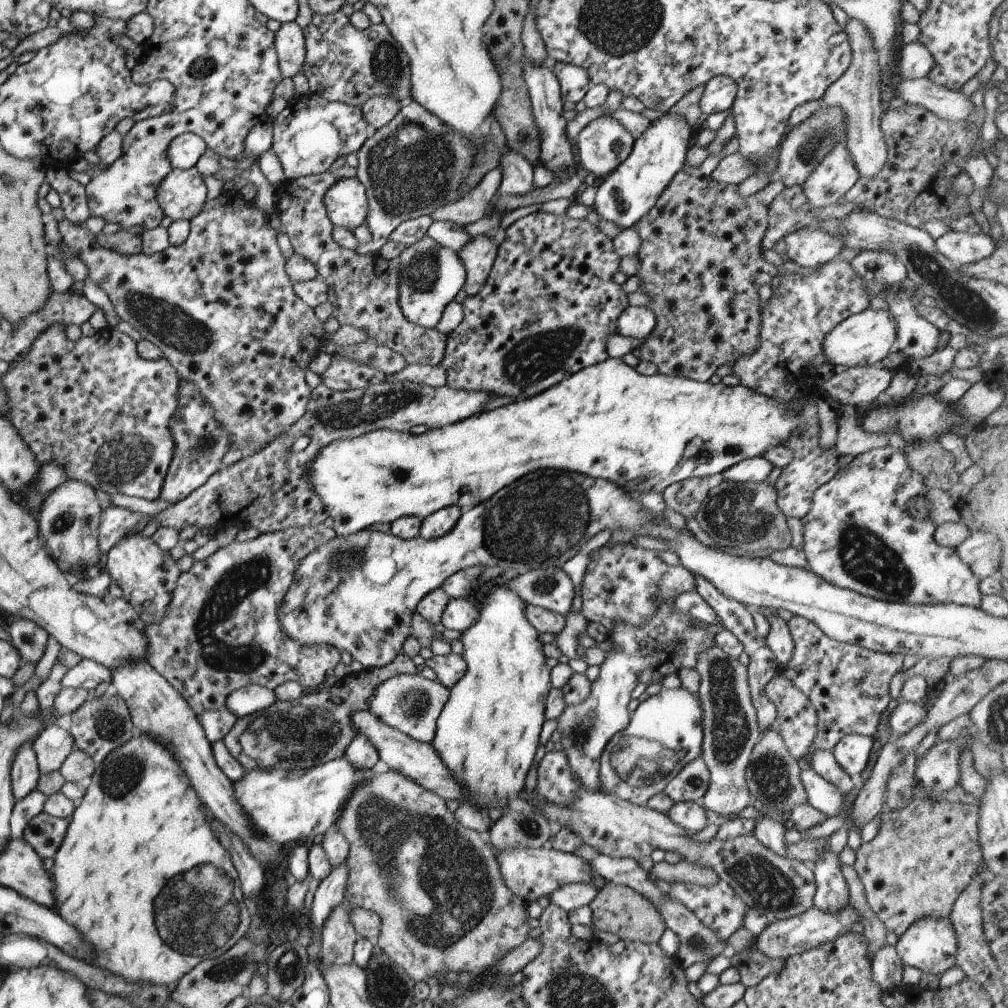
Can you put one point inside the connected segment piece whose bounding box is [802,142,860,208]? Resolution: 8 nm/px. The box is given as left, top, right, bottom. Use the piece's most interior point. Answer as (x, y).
(833, 176)

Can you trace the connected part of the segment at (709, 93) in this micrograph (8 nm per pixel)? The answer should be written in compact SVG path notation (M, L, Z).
M718 75L705 85L698 106L703 118L707 115L732 109L735 105L736 84L731 78Z

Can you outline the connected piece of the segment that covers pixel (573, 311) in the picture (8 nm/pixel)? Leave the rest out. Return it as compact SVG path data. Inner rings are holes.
M537 211L513 222L505 229L505 240L496 248L496 258L491 266L489 277L473 297L463 298L461 304L463 319L446 336L443 359L440 361L446 373L446 386L453 389L466 389L467 391L486 391L490 396L513 396L515 400L527 399L548 390L583 368L604 362L608 358L605 351L607 340L617 333L615 327L617 318L629 306L627 294L623 292L623 288L612 281L615 272L618 272L619 262L620 257L615 255L612 240L599 232L597 224L590 224L585 218L571 219L566 215L554 216ZM531 316L537 322L531 324L529 322Z

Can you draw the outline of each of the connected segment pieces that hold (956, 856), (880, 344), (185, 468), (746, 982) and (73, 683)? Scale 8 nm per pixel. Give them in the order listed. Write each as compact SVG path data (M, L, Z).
M922 796L921 798L913 798L908 801L908 804L901 809L889 809L884 805L883 812L880 816L880 824L875 837L868 843L862 843L855 851L855 863L852 868L857 874L860 881L863 893L866 899L866 904L869 909L875 914L875 917L883 924L886 932L894 934L896 937L901 937L916 921L932 917L933 919L947 919L950 916L951 908L958 898L958 895L968 886L972 876L976 874L980 863L982 862L982 854L980 853L979 835L977 830L977 812L978 808L975 804L967 805L962 803L949 803L945 800L934 801L929 797Z
M867 307L837 324L824 337L822 350L827 362L835 369L879 365L879 362L894 349L895 338L896 325L891 314L885 310L871 310Z
M183 379L178 383L177 405L168 421L168 430L174 448L159 498L173 505L191 495L191 492L201 487L216 471L223 467L221 459L230 450L231 445L227 439L227 432L215 419L214 411L203 400L195 386L190 381Z
M744 948L729 958L729 964L739 974L739 981L745 989L756 986L763 978L778 974L784 968L780 959L771 959L755 951L754 948Z
M81 659L60 679L59 684L62 688L79 688L91 692L100 682L110 682L110 670L93 660Z

